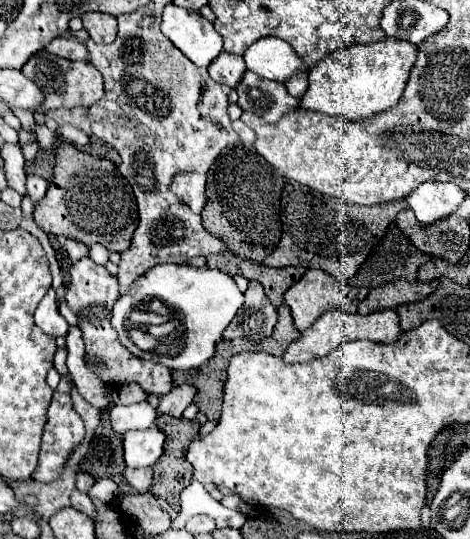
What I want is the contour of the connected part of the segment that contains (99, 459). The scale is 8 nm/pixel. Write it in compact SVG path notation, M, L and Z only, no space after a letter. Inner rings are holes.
M102 411L100 415L102 423L94 431L94 439L90 441L84 471L90 473L94 479L110 477L118 483L122 493L134 493L134 489L124 481L122 475L126 469L126 463L122 459L122 435L112 433L112 427L108 425L108 411Z

